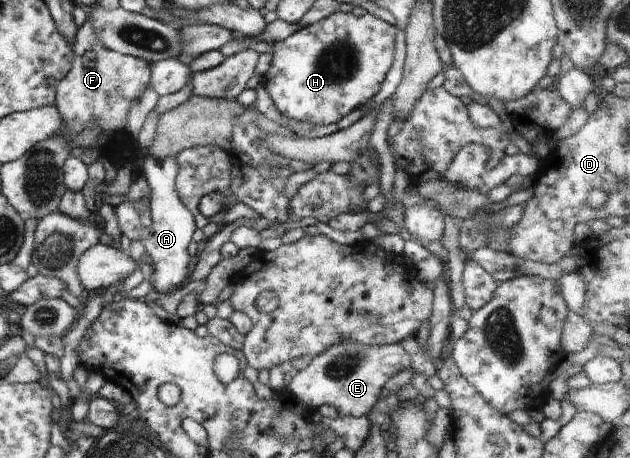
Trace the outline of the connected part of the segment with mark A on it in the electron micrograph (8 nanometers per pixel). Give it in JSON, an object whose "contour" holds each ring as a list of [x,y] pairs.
{"contour":[[[151,157],[142,160],[142,173],[151,187],[151,200],[149,206],[152,214],[152,224],[143,227],[140,241],[144,244],[147,260],[153,265],[150,282],[155,291],[161,294],[170,294],[178,287],[191,282],[190,271],[194,259],[189,256],[187,246],[191,244],[191,237],[196,229],[193,214],[181,202],[175,188],[177,165],[174,157],[158,163]]]}

